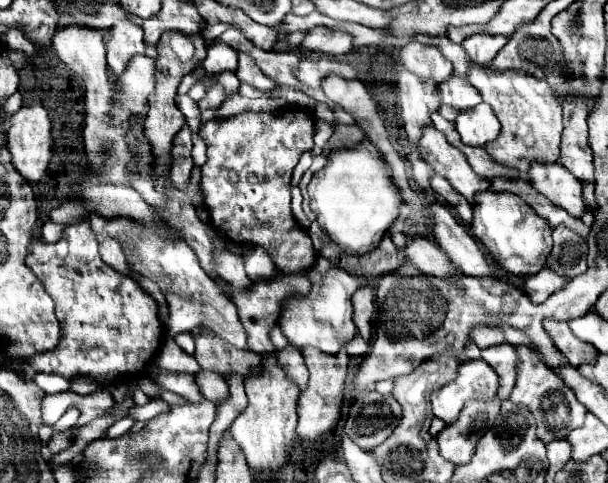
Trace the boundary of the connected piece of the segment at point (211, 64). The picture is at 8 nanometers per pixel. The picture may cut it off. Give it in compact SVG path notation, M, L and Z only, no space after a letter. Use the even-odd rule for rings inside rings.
M218 43L208 47L208 57L202 61L202 69L208 75L218 75L222 71L236 71L238 65L238 55L232 47Z

